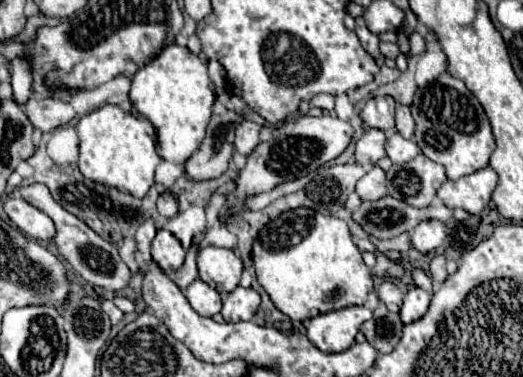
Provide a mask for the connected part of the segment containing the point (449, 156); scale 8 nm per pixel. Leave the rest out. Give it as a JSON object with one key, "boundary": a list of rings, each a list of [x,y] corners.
{"boundary":[[[449,73],[439,75],[431,85],[415,93],[411,113],[417,123],[415,143],[421,147],[425,157],[445,167],[451,181],[489,165],[491,151],[495,149],[495,137],[481,103],[467,91],[461,79],[455,79]]]}

